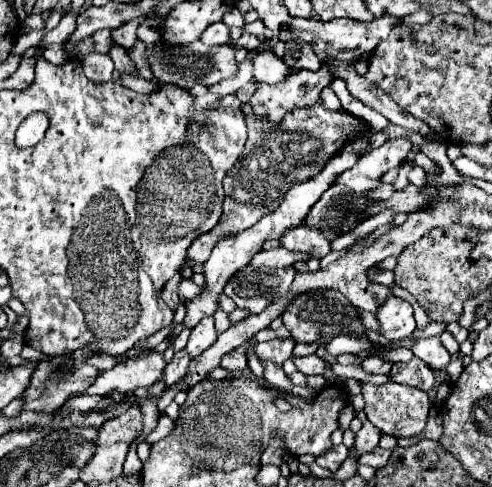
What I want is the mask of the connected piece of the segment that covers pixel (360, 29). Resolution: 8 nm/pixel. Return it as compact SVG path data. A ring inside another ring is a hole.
M383 15L381 19L373 19L369 23L361 23L355 19L331 19L331 21L321 21L321 19L293 19L289 25L287 33L281 33L279 39L303 39L307 43L313 43L315 53L319 55L321 61L325 59L343 59L343 61L357 61L363 53L371 53L379 41L387 39L389 33L399 25L401 19L393 15Z

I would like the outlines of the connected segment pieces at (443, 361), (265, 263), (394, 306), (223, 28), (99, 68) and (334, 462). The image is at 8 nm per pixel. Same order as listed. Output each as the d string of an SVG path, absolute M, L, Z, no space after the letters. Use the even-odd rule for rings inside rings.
M429 337L429 339L419 339L415 345L413 345L413 353L427 361L427 365L431 369L445 369L451 361L451 355L447 353L447 349L441 345L439 337Z
M277 247L271 251L259 251L249 261L249 267L289 267L295 261L307 261L309 255L299 255L295 251L287 251L285 247Z
M397 297L387 299L387 303L379 307L377 319L381 321L381 335L387 337L389 341L399 341L415 331L413 307Z
M213 23L211 27L207 27L207 31L203 33L203 43L207 45L219 45L219 43L227 43L231 39L231 33L229 33L229 27L225 23Z
M89 53L81 59L83 71L93 81L109 81L113 73L113 61L105 53Z
M341 443L341 445L333 447L331 451L327 451L327 455L317 457L317 459L315 459L315 463L317 463L317 465L321 465L321 467L325 467L325 469L337 471L337 469L339 469L339 465L345 461L347 453L349 453L349 449L347 449L347 447Z

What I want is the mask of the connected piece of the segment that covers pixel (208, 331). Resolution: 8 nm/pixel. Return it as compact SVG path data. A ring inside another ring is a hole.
M213 317L203 319L189 335L189 343L187 343L187 353L191 355L191 359L199 357L203 351L207 351L207 347L211 347L211 343L215 343L217 331L215 331L215 321Z

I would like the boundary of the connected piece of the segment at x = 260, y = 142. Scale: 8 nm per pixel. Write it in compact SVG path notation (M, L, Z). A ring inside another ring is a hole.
M319 103L311 109L293 109L291 115L275 127L271 127L267 119L255 119L247 105L243 109L247 113L249 139L243 149L241 161L235 163L235 171L227 175L227 179L223 179L223 219L209 233L201 235L191 243L191 247L187 249L185 265L189 261L205 263L211 255L211 249L221 237L233 235L235 231L243 231L255 221L259 221L263 215L275 211L289 187L317 175L327 163L327 159L335 155L335 151L339 151L339 147L343 147L347 139L353 139L355 135L363 135L367 131L365 121L359 123L359 119L353 119L347 111L329 113Z

